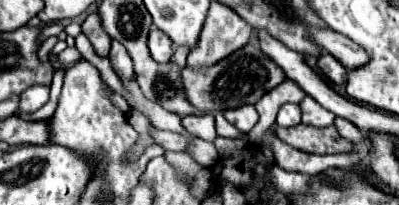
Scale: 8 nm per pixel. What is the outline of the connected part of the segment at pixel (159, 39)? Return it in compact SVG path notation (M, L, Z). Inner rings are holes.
M152 30L150 38L148 38L148 46L150 46L150 54L156 62L168 62L174 54L172 50L172 40L170 36L166 36L162 30Z

